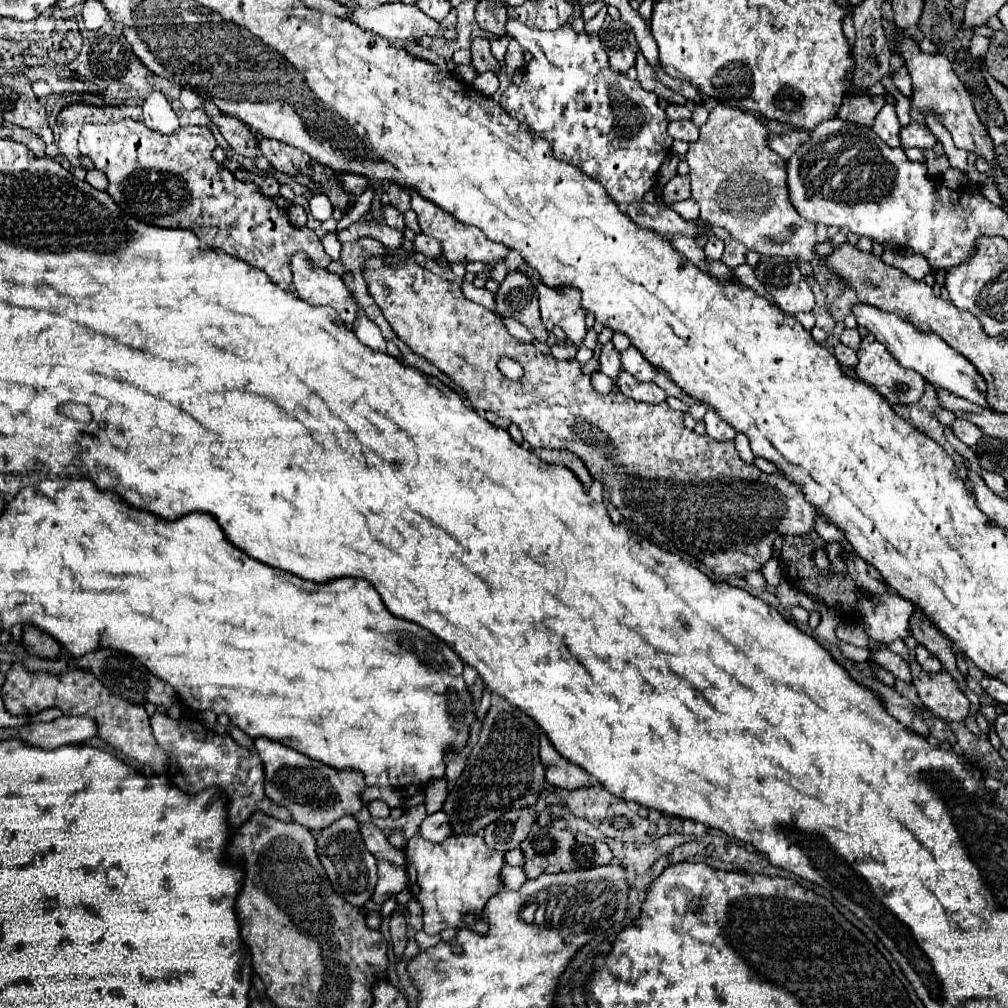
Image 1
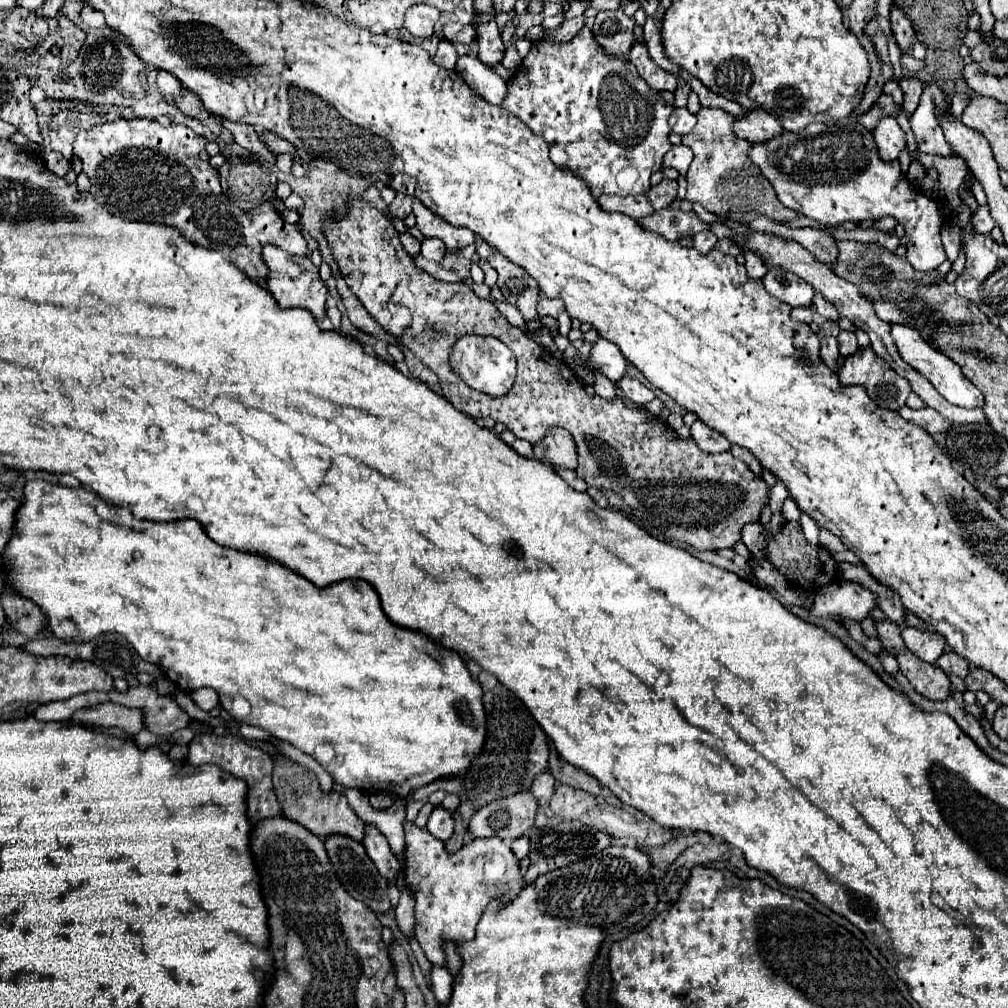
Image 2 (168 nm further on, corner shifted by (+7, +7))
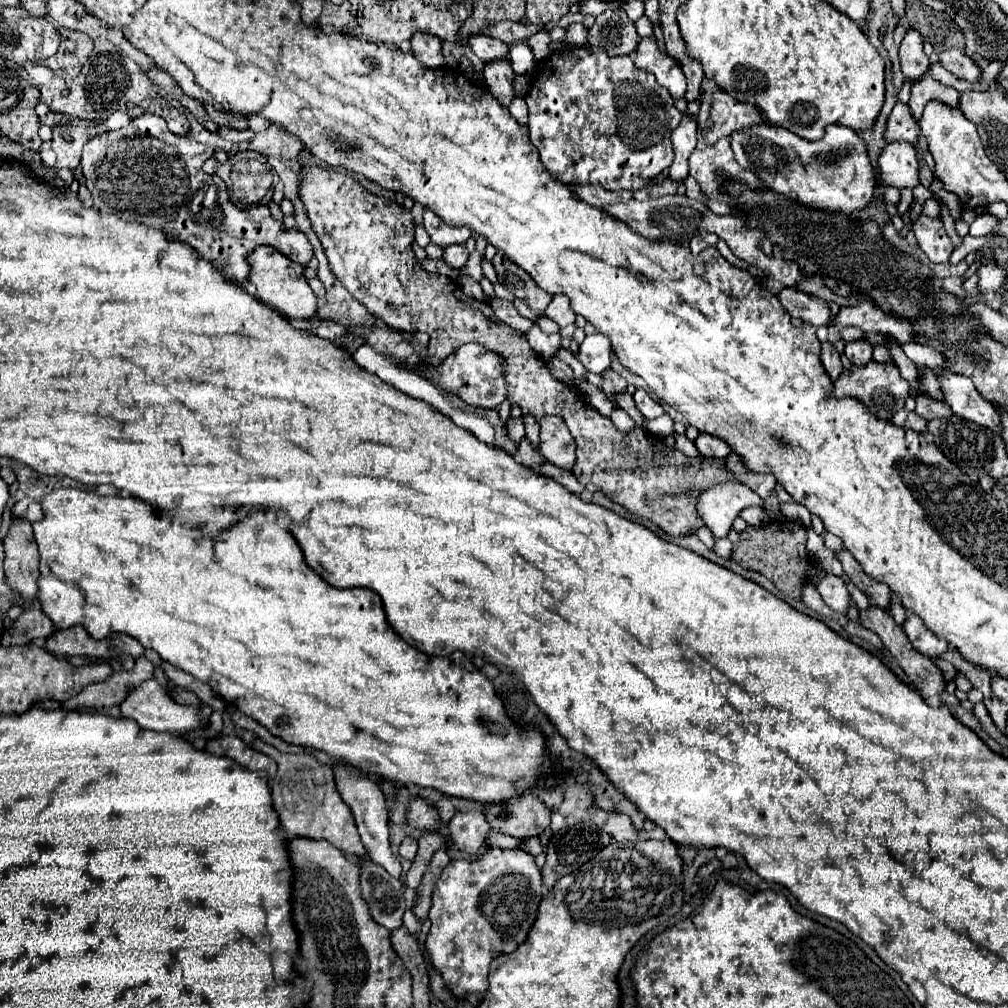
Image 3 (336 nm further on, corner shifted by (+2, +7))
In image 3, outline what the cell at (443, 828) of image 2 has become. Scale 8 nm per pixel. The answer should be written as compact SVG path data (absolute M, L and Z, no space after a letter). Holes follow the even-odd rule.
M457 812L449 820L449 840L453 846L475 854L485 840L485 834L489 832L489 824L483 816L483 812Z

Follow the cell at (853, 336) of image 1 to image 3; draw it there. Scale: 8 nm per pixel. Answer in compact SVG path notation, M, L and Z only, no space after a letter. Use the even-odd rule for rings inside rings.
M853 340L845 344L845 352L843 352L853 364L867 364L873 356L873 346L867 340Z

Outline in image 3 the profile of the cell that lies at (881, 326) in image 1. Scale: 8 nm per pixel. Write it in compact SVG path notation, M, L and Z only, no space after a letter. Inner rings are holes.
M945 368L937 374L937 378L941 384L943 398L955 414L959 414L961 418L971 420L979 426L987 426L989 430L999 434L999 414L995 410L995 406L977 392L977 388L973 386L973 382L969 378L961 376L961 374L957 376Z

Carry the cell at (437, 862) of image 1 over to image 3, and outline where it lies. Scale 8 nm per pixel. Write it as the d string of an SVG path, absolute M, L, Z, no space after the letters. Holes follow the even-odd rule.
M493 846L475 860L449 862L449 866L439 874L433 886L431 908L429 908L431 928L425 938L425 948L431 956L433 966L441 972L445 984L457 998L463 998L467 992L483 994L489 988L487 972L491 960L501 952L505 954L513 952L527 938L527 932L535 922L541 898L543 898L543 882L539 868L535 866L533 856L523 852L521 848Z

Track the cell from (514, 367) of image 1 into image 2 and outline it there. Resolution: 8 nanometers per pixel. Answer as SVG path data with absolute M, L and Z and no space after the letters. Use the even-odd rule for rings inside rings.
M464 336L450 350L450 368L456 372L462 382L478 392L500 398L510 392L516 378L516 358L512 350L492 336Z

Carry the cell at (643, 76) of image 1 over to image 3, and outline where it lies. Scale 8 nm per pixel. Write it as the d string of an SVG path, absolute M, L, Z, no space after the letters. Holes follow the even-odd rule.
M643 38L639 42L635 52L635 66L655 74L657 84L667 88L673 98L683 98L687 88L686 77L671 56L661 54L655 38Z

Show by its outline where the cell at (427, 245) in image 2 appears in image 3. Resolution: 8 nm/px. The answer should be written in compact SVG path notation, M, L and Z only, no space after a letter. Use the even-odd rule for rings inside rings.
M453 244L453 246L447 246L447 248L443 248L445 252L443 252L443 262L447 264L447 266L451 266L451 268L461 268L465 262L467 262L467 256L469 256L469 252L467 252L467 248L463 246L463 244Z

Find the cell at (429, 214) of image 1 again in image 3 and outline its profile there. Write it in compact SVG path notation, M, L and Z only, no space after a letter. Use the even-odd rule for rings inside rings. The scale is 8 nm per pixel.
M425 208L423 212L423 226L431 236L431 242L437 246L449 246L449 244L465 244L471 238L469 228L453 228L447 226L437 214Z

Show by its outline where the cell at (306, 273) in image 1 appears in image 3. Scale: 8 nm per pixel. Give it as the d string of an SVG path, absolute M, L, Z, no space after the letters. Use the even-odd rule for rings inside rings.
M259 246L249 254L251 274L249 280L257 286L257 298L263 300L267 306L283 312L289 318L309 320L317 312L317 296L311 290L307 278L305 278L305 266L297 266L297 262L289 262L289 258L283 258L279 250L273 250L271 246Z

